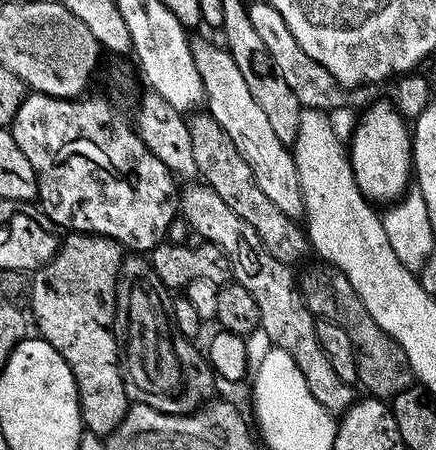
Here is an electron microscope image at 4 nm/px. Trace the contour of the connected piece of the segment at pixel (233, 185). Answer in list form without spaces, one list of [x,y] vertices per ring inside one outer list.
[[[209,113],[198,114],[189,116],[188,133],[192,137],[192,153],[196,157],[196,167],[201,182],[211,187],[216,197],[220,197],[220,201],[224,201],[224,205],[228,205],[228,209],[236,213],[236,217],[244,217],[244,221],[248,221],[248,225],[256,229],[260,241],[270,250],[272,257],[276,257],[276,261],[287,265],[300,262],[305,257],[306,251],[308,252],[308,236],[303,224],[276,209],[276,205],[268,201],[260,185],[256,185],[256,177],[248,161],[240,157],[232,137],[224,133],[220,121],[213,119]]]

